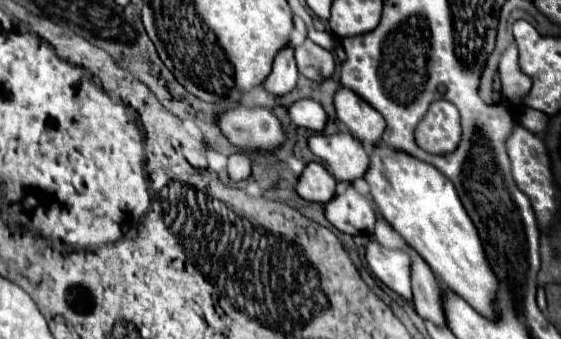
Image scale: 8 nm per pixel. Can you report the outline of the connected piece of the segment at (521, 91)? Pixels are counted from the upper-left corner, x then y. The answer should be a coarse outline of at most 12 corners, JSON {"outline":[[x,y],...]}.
{"outline":[[508,44],[500,60],[504,102],[516,102],[532,86],[518,66],[518,48]]}

